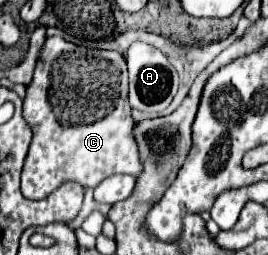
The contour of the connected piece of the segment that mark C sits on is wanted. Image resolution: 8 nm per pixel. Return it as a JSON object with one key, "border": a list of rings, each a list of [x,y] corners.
{"border":[[[57,36],[57,44],[49,44],[49,50],[41,50],[39,54],[33,82],[27,86],[27,96],[23,100],[23,116],[33,128],[33,142],[21,172],[21,192],[25,198],[41,200],[65,180],[95,188],[107,176],[137,176],[141,170],[137,144],[131,136],[133,118],[127,102],[127,64],[119,52],[89,50]]]}

